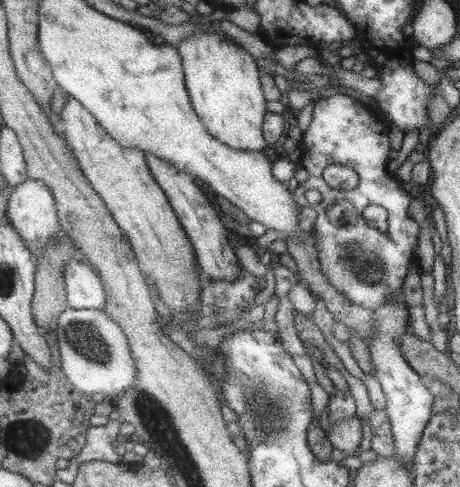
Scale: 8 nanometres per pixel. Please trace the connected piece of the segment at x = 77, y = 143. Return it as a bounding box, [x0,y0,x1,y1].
[60,94,202,315]

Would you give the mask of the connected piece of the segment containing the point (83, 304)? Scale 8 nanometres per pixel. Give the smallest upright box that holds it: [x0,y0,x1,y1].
[65,258,104,309]

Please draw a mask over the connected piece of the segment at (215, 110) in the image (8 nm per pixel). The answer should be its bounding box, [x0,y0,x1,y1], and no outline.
[176,22,267,152]

